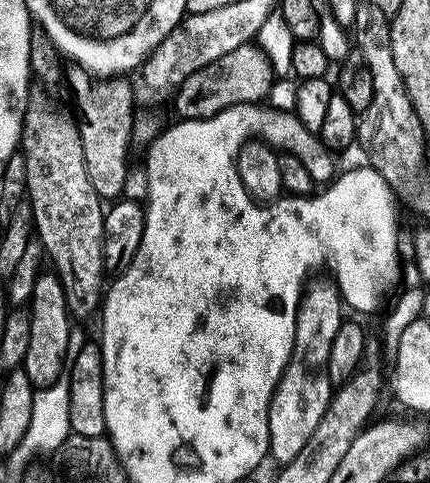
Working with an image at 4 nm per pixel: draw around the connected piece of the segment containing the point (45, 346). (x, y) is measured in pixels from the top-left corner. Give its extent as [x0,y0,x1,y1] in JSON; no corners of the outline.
[24,273,71,388]

